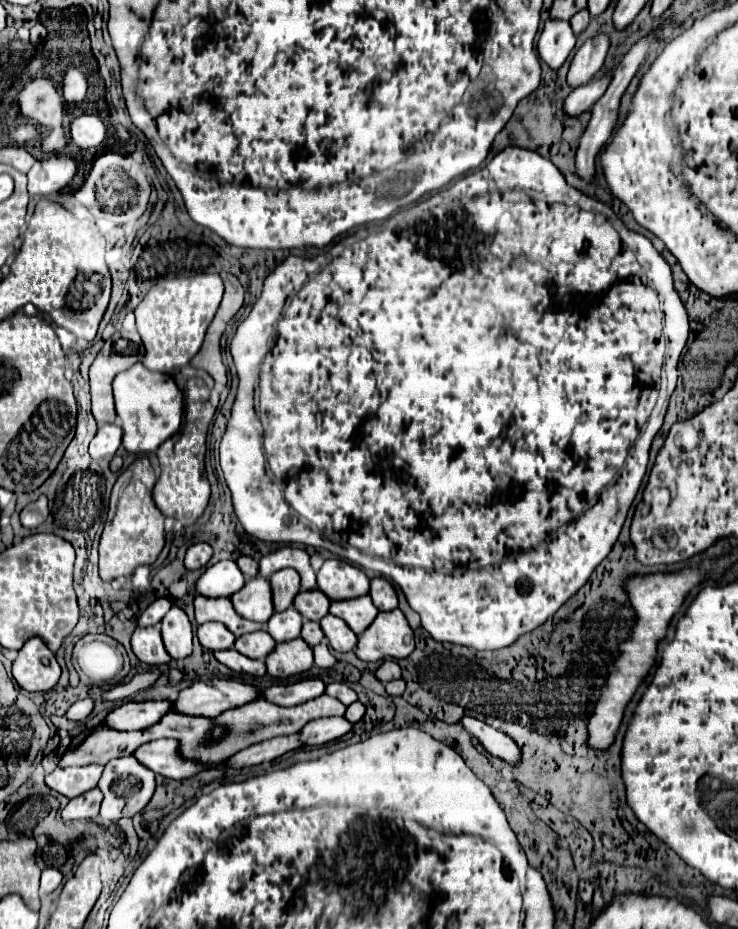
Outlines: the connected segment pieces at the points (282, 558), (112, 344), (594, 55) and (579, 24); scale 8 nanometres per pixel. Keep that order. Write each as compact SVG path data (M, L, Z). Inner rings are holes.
M285 546L285 548L279 548L279 550L263 556L259 562L259 574L265 578L269 578L271 574L275 574L281 568L295 568L301 576L301 588L303 590L317 588L315 586L315 570L311 568L309 554L305 550Z
M115 332L113 338L105 342L101 352L97 354L91 370L89 370L89 384L91 384L91 400L93 400L93 416L97 422L115 422L115 406L113 406L113 392L111 382L119 372L129 370L133 364L141 362L145 356L145 348L141 342L141 336L137 332Z
M595 36L595 38L587 40L571 60L567 84L571 88L579 88L579 86L589 84L595 78L595 74L603 68L607 48L609 48L607 36Z
M581 10L581 12L577 12L573 18L571 18L571 28L573 28L573 32L579 36L585 28L587 28L587 24L589 24L589 20L591 20L591 16L589 16L589 12L587 10Z

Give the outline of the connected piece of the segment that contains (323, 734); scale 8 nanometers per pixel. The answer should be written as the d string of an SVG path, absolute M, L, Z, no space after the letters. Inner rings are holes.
M335 716L335 718L311 720L299 730L299 736L307 746L321 746L341 738L349 730L351 730L351 722L347 722L347 718L343 716Z

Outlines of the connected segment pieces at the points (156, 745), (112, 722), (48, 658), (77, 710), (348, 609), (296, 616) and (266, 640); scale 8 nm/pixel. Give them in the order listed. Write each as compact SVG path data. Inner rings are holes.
M161 738L161 740L147 742L135 752L135 756L137 760L141 760L141 764L151 768L155 774L161 774L173 780L193 778L205 770L229 768L229 758L221 762L203 762L203 760L183 756L179 750L179 740L173 740L173 738Z
M173 700L125 702L119 708L111 710L103 722L115 730L143 730L151 724L157 724L171 708Z
M31 638L19 650L13 662L13 678L27 692L51 690L61 676L61 666L55 654L45 646L41 638Z
M93 698L79 700L79 702L75 702L75 704L69 708L67 718L71 718L71 720L85 720L85 718L93 712L93 706L95 706L95 700L93 700Z
M369 594L349 598L349 600L333 600L329 606L329 612L333 616L339 616L347 622L347 626L359 636L363 630L369 628L369 624L377 616L377 608L373 606L373 600Z
M291 606L283 612L275 612L265 628L277 642L287 642L301 634L301 624L303 624L301 614Z
M259 630L259 632L239 636L235 640L235 648L249 658L265 660L267 654L271 654L271 650L275 648L275 640L265 630Z

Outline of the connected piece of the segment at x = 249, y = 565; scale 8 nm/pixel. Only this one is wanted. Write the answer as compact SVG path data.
M241 556L237 560L237 564L239 564L241 572L245 574L245 578L255 578L255 574L257 574L257 562L251 556Z

